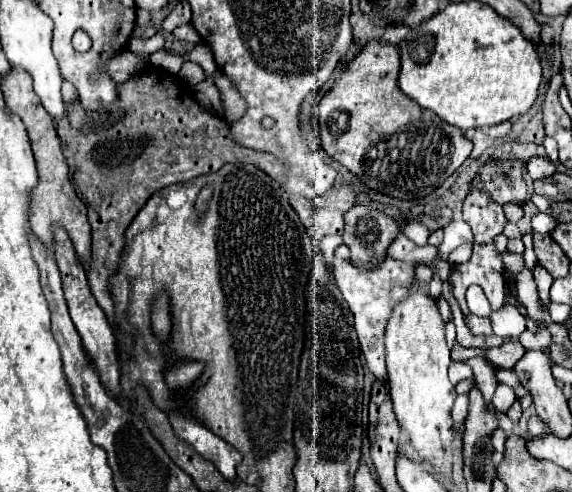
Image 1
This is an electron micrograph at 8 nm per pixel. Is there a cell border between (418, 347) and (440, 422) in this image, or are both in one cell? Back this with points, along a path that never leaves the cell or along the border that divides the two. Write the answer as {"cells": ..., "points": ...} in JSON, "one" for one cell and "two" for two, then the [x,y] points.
{"cells":"one","points":[[420,386]]}

